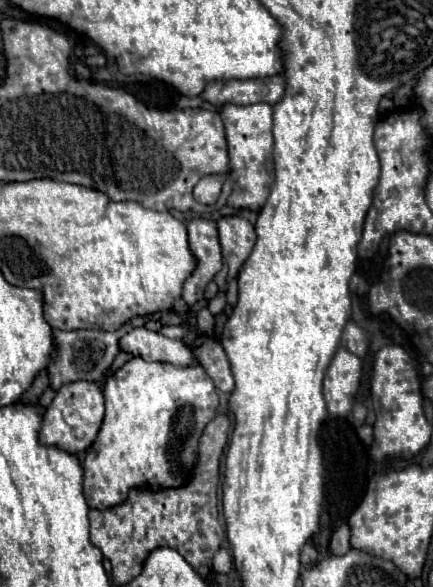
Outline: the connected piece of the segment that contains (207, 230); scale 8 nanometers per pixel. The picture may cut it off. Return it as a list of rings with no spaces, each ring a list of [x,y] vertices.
[[[192,219],[188,223],[188,245],[194,255],[196,269],[186,279],[182,297],[188,305],[194,305],[204,297],[204,287],[222,267],[222,249],[218,243],[218,229],[214,221]]]

